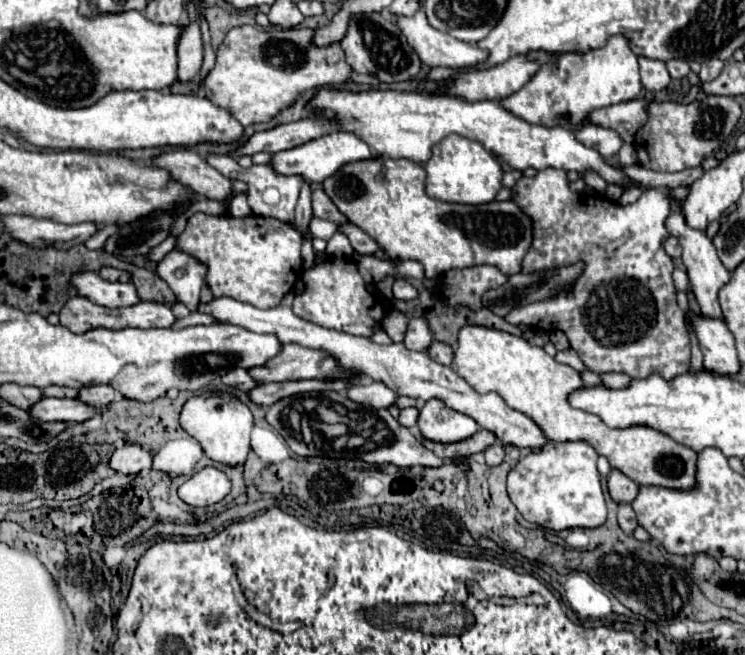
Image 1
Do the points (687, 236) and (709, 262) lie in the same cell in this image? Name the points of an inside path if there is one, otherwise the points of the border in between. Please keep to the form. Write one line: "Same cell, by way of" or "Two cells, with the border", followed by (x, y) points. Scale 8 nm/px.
Same cell, by way of (704, 249)

